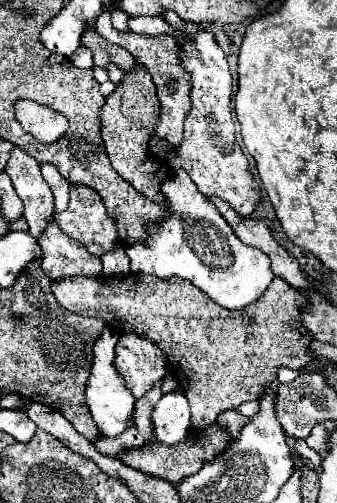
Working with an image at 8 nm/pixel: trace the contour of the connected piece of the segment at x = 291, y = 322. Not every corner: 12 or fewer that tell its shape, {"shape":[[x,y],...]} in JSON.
{"shape":[[147,273],[53,283],[61,307],[137,331],[179,389],[155,439],[261,397],[309,363],[307,305],[275,277],[223,309],[193,283]]}

